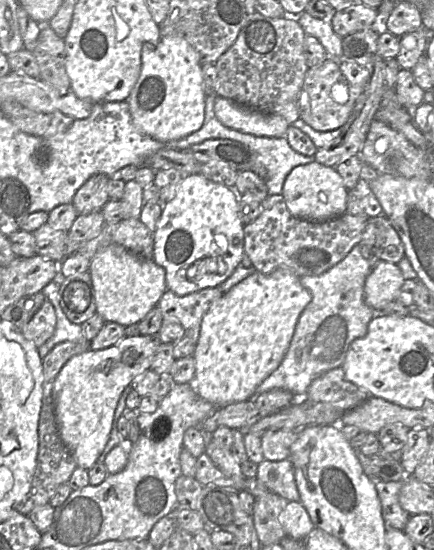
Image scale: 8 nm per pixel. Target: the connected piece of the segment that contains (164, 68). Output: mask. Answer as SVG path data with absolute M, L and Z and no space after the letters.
M161 36L157 45L143 44L140 75L127 99L133 123L141 132L168 142L197 131L204 123L205 99L200 56L184 38Z

